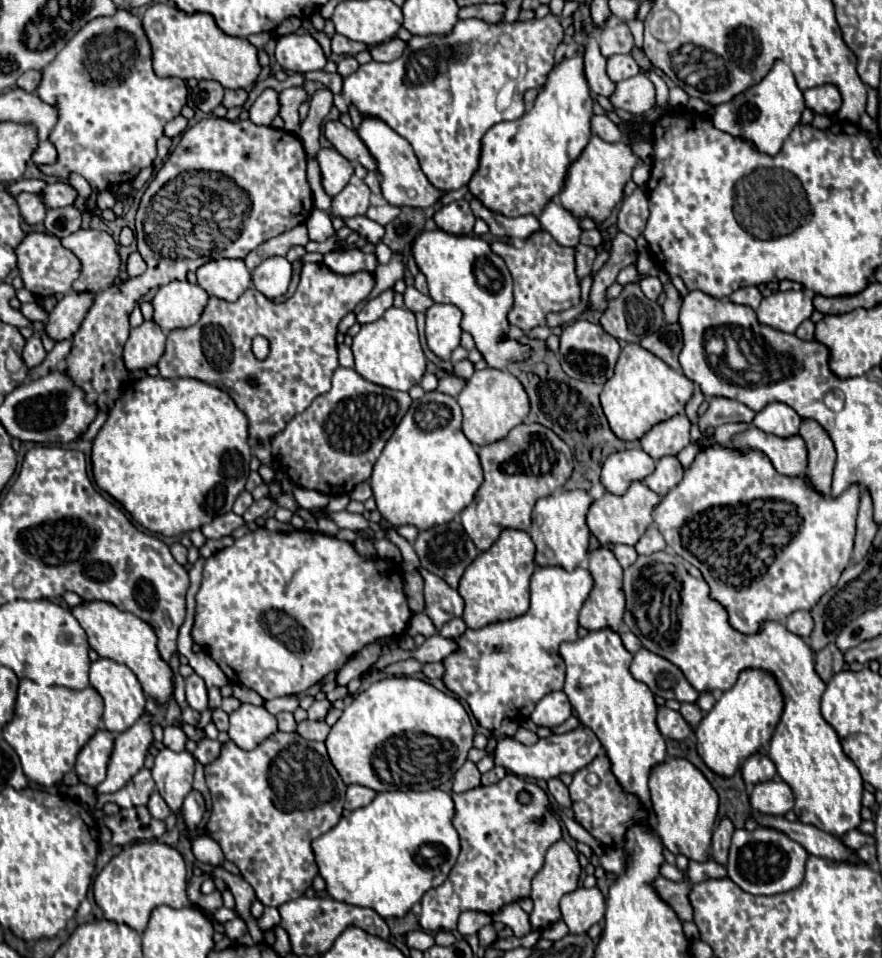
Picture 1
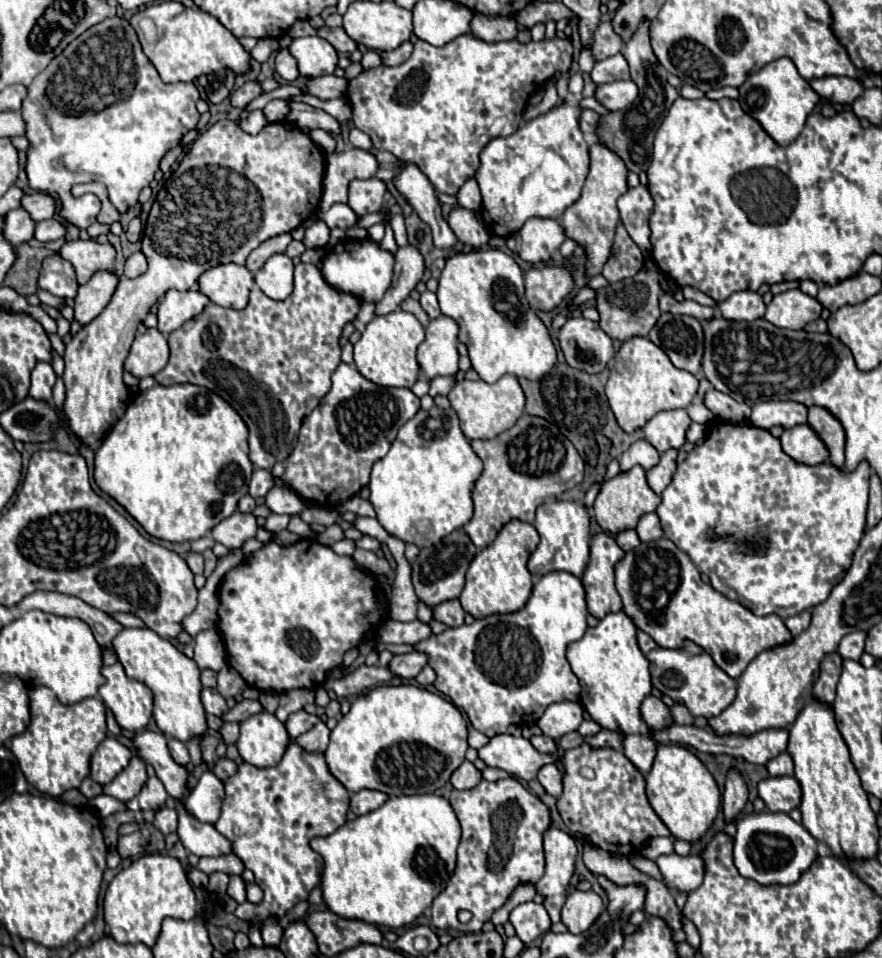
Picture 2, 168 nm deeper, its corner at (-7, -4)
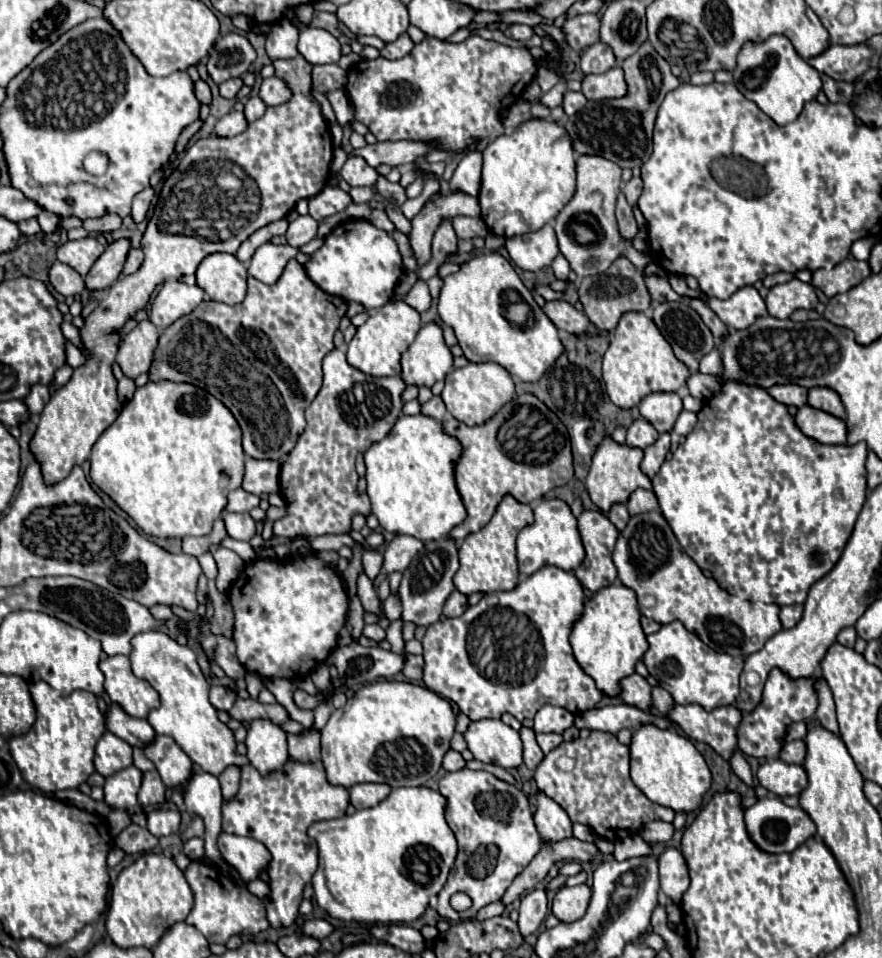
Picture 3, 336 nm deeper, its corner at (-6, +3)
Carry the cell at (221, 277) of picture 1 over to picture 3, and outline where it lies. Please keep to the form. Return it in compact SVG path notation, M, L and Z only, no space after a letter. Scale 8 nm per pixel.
M230 253L208 255L196 271L196 285L202 287L212 301L226 305L242 303L246 295L246 267Z

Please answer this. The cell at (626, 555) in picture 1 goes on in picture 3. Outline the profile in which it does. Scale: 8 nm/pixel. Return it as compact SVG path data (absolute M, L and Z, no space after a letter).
M614 503L614 505L610 507L610 511L608 511L608 519L616 525L618 531L622 531L622 529L626 527L628 517L630 517L630 515L628 515L628 509L626 509L624 503Z

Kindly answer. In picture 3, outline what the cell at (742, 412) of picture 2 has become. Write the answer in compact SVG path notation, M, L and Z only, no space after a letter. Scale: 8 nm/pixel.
M692 373L686 381L686 387L688 387L690 395L700 399L700 401L710 399L710 395L714 395L714 391L718 391L720 385L722 385L720 377L704 375L704 373Z

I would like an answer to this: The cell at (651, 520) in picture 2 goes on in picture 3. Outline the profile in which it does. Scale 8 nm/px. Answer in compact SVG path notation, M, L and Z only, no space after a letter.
M636 489L630 499L628 499L628 511L630 515L638 515L638 513L646 513L646 511L654 511L658 509L658 499L654 495L654 491L648 489Z

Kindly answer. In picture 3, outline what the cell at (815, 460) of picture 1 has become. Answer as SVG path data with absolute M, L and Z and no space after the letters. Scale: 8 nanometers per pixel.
M812 387L810 393L808 393L808 405L816 407L816 409L822 409L826 413L832 413L840 419L846 417L844 403L842 403L840 395L830 387Z

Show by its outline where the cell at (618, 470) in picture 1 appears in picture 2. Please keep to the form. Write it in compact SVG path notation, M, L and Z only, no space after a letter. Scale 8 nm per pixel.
M647 440L635 442L635 444L619 458L621 472L631 470L633 466L641 466L643 470L651 470L651 468L657 466L657 464L659 464L659 452L657 452Z

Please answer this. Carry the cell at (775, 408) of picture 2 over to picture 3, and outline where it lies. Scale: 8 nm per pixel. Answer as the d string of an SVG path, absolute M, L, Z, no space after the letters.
M786 383L786 385L772 385L768 389L768 393L784 403L784 405L794 405L794 407L802 407L806 405L806 397L808 397L808 389L806 387L800 387L800 385L794 385L794 383Z

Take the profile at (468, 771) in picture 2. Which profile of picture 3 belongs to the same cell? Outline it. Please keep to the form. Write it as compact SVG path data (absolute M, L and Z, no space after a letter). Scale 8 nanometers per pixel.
M448 751L446 755L444 755L444 761L442 761L442 767L446 769L446 771L458 771L458 769L462 769L466 765L466 761L462 759L462 755L458 753L458 751Z

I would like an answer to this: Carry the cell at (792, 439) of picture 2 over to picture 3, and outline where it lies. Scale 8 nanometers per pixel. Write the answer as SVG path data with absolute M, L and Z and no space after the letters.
M802 405L796 413L796 425L804 431L804 435L826 443L826 445L842 445L846 443L848 425L844 419L834 417L826 411L814 409L810 405Z

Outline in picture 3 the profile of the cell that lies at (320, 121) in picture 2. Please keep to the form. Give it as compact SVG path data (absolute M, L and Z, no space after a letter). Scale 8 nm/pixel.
M270 77L270 79L262 81L258 97L266 105L282 105L282 103L286 103L286 99L290 99L290 89L278 77Z

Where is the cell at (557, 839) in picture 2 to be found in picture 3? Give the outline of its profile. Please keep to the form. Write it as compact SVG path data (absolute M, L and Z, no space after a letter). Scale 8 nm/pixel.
M542 791L536 793L534 821L544 841L558 841L572 837L572 821L568 813Z

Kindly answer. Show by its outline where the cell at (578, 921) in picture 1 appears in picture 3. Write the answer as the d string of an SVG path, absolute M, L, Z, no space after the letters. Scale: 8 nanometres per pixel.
M564 885L552 901L552 913L564 923L572 923L572 921L582 919L588 903L590 903L590 887L588 885L576 885L576 887Z

